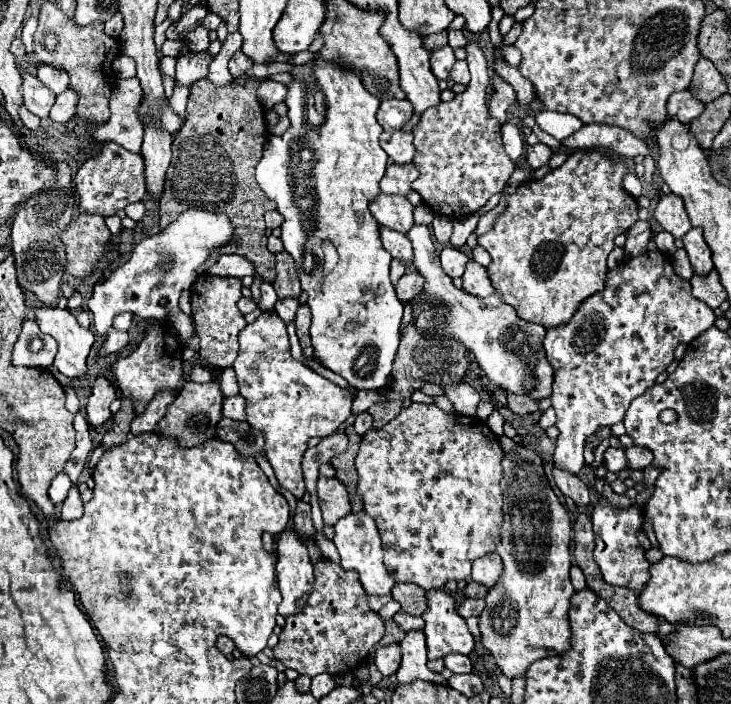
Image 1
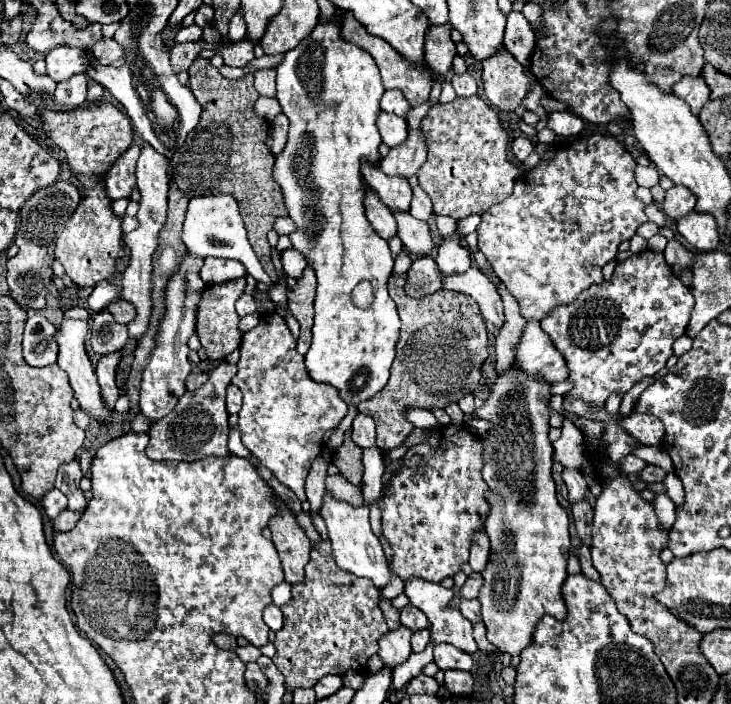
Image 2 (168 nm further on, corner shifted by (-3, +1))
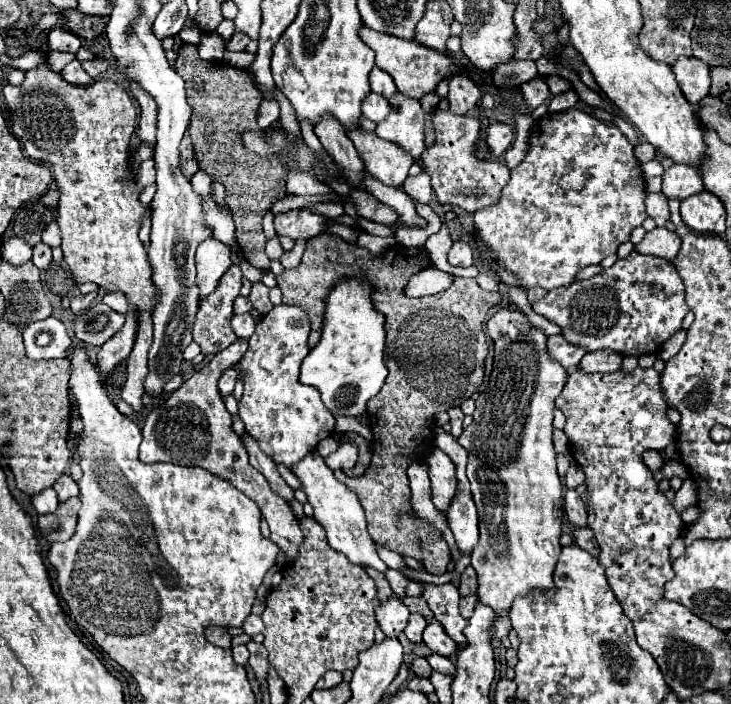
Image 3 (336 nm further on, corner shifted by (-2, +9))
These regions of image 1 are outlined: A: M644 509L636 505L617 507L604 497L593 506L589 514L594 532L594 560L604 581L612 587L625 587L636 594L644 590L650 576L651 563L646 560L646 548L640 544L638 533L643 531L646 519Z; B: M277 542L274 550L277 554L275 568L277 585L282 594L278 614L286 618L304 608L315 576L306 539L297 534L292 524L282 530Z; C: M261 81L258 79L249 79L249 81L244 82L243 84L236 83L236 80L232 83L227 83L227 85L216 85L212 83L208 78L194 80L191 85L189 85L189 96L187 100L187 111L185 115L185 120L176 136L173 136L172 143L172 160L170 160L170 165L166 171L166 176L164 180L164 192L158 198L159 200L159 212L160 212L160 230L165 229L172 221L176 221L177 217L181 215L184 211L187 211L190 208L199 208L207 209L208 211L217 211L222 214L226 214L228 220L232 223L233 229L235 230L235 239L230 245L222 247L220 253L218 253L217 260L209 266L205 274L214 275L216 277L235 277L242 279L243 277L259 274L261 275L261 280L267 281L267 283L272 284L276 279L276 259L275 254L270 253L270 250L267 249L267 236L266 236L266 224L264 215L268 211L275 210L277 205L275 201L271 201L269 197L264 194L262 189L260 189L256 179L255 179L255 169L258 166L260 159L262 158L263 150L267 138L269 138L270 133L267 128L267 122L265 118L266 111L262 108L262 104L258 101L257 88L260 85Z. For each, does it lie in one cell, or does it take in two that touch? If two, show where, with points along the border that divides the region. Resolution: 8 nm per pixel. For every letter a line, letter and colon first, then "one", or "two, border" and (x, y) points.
A: one
B: one
C: two, border (220, 253), (239, 253), (253, 265), (255, 273)

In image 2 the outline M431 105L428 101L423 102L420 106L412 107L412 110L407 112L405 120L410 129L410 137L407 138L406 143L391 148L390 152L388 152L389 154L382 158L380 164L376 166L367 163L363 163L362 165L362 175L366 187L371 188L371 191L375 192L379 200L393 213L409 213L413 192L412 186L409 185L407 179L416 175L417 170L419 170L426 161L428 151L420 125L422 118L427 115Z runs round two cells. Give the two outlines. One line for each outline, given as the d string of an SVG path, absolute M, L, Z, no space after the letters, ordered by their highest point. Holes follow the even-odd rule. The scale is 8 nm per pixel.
M428 101L423 102L407 112L405 120L410 129L410 137L407 138L406 143L391 148L389 154L378 164L387 176L398 176L400 179L411 178L426 161L428 151L420 125L431 105Z
M362 165L362 175L366 187L371 188L379 200L393 213L408 212L413 199L412 186L407 179L398 176L387 176L378 165Z

